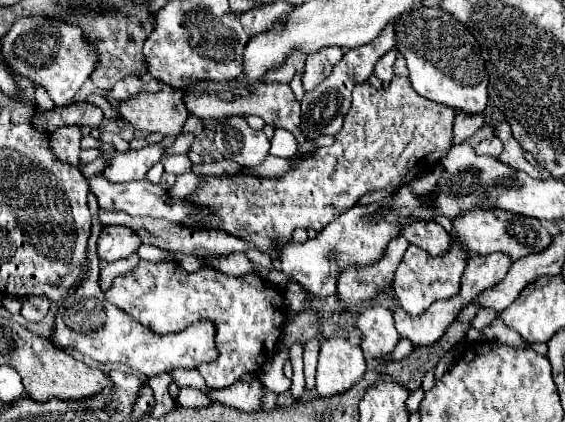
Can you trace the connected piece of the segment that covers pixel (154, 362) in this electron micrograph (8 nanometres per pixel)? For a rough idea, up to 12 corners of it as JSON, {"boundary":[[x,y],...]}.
{"boundary":[[85,277],[51,343],[149,377],[217,357],[199,321],[157,335]]}

